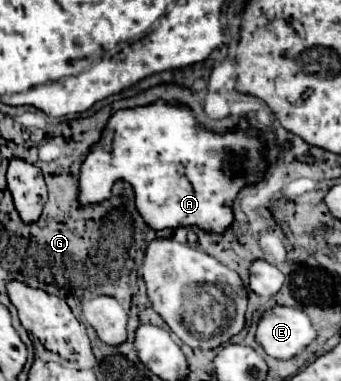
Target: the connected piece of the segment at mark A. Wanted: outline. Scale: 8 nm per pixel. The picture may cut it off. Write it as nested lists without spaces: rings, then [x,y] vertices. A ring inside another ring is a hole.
[[[155,100],[147,106],[117,110],[109,116],[99,142],[95,142],[89,148],[85,160],[81,162],[77,202],[81,206],[101,204],[113,196],[111,194],[113,184],[123,180],[123,182],[131,184],[131,188],[135,192],[135,208],[137,208],[137,212],[141,212],[145,224],[149,224],[149,228],[165,230],[165,228],[173,228],[173,226],[197,226],[205,232],[221,234],[221,232],[229,230],[233,224],[231,206],[233,206],[235,196],[245,188],[243,180],[249,176],[249,170],[253,168],[253,164],[261,162],[259,146],[253,142],[253,138],[257,134],[259,134],[259,130],[251,128],[247,118],[241,118],[233,130],[229,130],[225,134],[217,134],[217,132],[201,126],[195,118],[195,112],[187,104],[179,104],[179,102]],[[227,154],[231,154],[231,170],[233,168],[241,168],[241,170],[233,170],[231,174],[225,172]]]

